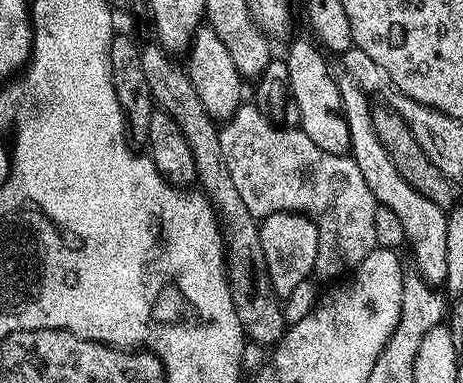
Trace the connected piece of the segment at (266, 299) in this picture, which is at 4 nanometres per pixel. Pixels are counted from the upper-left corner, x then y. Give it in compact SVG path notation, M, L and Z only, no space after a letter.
M158 42L150 43L144 43L141 48L141 67L145 69L145 82L149 82L154 107L169 114L173 122L181 126L185 142L189 142L189 150L193 150L198 187L211 201L215 219L219 221L223 234L227 281L244 337L264 346L274 346L283 339L289 325L283 316L281 298L273 290L273 282L269 282L265 250L261 250L260 221L253 214L249 214L249 206L241 202L241 194L237 194L237 186L233 186L229 166L221 154L220 125L211 117L209 110L205 110L186 67L180 61L178 64L175 61L178 59L173 58L172 53L166 52Z

